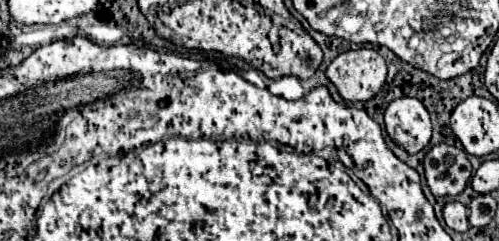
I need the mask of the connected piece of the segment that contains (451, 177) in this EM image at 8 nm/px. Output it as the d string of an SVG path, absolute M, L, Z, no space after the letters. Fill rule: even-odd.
M448 143L434 145L424 157L426 183L432 195L458 195L466 187L472 165L464 153L464 149Z

